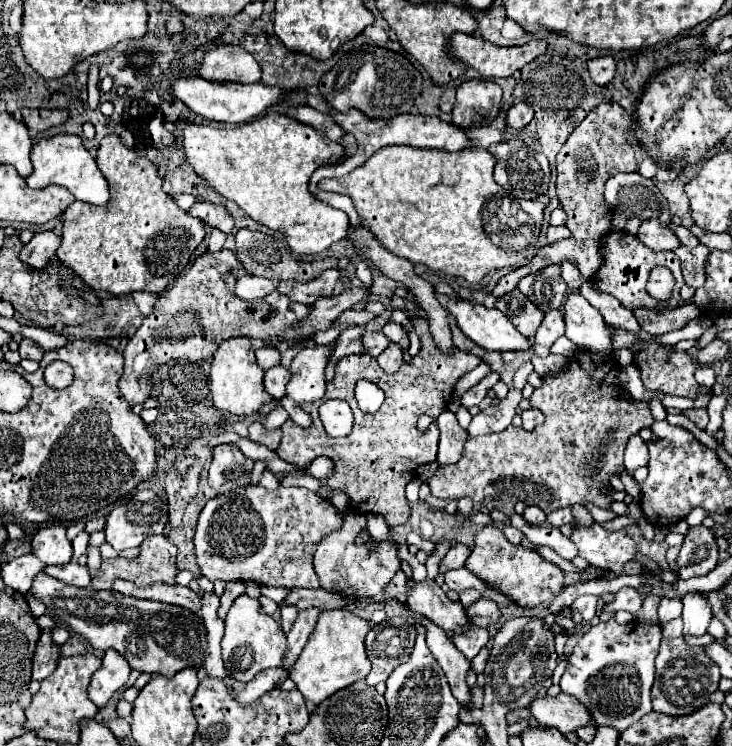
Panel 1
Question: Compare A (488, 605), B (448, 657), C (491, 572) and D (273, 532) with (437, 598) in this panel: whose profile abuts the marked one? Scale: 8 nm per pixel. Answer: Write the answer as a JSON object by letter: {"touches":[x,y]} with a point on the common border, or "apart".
{"A":{"touches":[468,616]},"B":{"touches":[428,619]},"C":"apart","D":"apart"}

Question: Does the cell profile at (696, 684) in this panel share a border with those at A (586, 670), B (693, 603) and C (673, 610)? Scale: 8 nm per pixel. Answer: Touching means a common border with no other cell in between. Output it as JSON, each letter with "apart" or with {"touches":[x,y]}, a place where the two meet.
{"A":{"touches":[654,667]},"B":{"touches":[682,626]},"C":{"touches":[670,620]}}

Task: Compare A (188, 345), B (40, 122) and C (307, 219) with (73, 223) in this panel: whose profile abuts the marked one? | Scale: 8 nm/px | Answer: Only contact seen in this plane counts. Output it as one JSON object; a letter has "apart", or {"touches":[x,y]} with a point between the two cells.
{"A":{"touches":[174,279]},"B":"apart","C":"apart"}

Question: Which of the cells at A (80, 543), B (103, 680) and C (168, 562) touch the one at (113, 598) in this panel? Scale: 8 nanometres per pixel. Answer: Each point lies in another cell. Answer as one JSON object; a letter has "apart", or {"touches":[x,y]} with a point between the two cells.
{"A":"apart","B":{"touches":[121,656]},"C":{"touches":[99,589]}}

